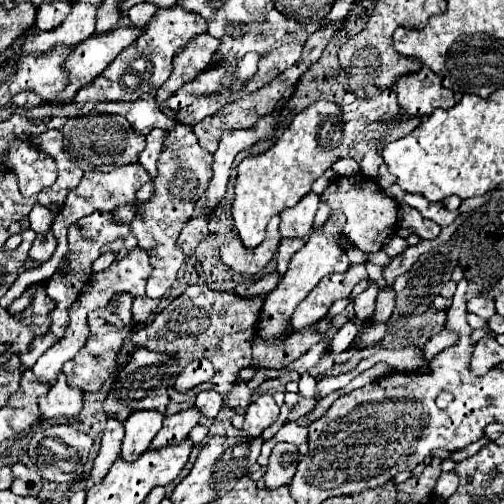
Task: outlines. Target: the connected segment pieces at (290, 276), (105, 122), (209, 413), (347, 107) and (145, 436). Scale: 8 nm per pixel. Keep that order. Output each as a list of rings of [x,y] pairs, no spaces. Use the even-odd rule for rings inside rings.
[[[332,216],[326,226],[318,232],[312,232],[310,240],[292,256],[292,262],[288,266],[288,272],[282,276],[278,286],[264,298],[262,310],[260,310],[260,320],[256,324],[256,340],[252,342],[252,364],[250,368],[274,368],[280,370],[306,354],[312,344],[318,344],[320,340],[326,340],[326,352],[332,350],[332,338],[338,332],[332,324],[328,324],[328,330],[324,334],[318,332],[318,324],[312,324],[308,328],[308,334],[292,334],[290,318],[294,308],[310,294],[310,290],[324,278],[326,274],[332,272],[346,272],[350,266],[350,260],[344,250],[338,248],[338,236],[344,226],[342,216]]]
[[[88,114],[70,118],[64,128],[64,150],[72,156],[72,162],[82,170],[98,170],[110,172],[112,168],[120,168],[126,164],[136,164],[138,154],[144,150],[144,136],[136,134],[124,116],[112,114]]]
[[[202,390],[198,392],[196,396],[196,402],[194,402],[194,408],[200,410],[200,414],[204,418],[216,418],[216,414],[220,412],[220,406],[222,406],[222,398],[218,392],[212,392],[212,390]]]
[[[394,90],[382,92],[374,98],[358,98],[352,92],[347,92],[341,104],[341,112],[344,122],[358,117],[364,118],[366,122],[378,122],[386,116],[398,116],[400,106]]]
[[[132,412],[124,422],[126,434],[122,440],[122,460],[136,460],[142,452],[148,450],[156,432],[162,428],[164,416],[160,412]]]

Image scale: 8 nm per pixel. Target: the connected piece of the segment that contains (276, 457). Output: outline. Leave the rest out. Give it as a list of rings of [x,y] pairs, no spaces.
[[[280,442],[274,446],[274,452],[270,456],[270,464],[266,466],[266,488],[280,488],[288,486],[298,466],[298,446]]]

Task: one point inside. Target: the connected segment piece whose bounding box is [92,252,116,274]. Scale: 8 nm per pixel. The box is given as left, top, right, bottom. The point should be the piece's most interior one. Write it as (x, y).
(105, 260)

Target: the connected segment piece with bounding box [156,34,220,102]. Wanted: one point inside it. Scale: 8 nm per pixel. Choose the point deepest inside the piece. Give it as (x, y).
(197, 55)

